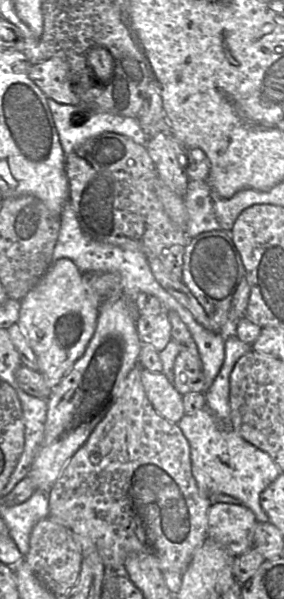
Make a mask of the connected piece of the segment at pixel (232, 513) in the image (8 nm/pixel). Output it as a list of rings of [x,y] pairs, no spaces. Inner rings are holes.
[[[213,503],[208,510],[208,536],[235,557],[253,547],[257,523],[244,505]]]

